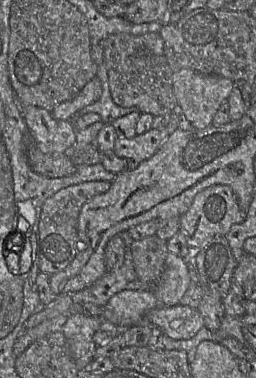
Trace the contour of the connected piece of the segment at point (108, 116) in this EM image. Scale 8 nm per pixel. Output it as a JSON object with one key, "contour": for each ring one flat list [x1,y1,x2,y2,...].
{"contour":[[104,63,99,66,97,77,102,83,102,94,100,98,78,111,77,114,70,119,73,124,79,116,89,112,99,114,102,118,101,121,105,124,112,123,114,120,132,112,140,112,137,107,122,107,113,101,110,91,108,72]]}

